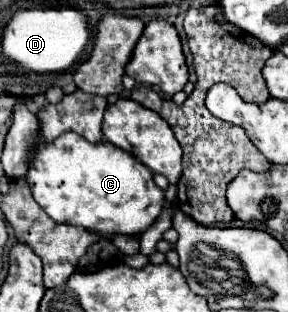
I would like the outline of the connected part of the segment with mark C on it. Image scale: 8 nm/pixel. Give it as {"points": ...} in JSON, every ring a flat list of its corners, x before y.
{"points":[[75,132,61,134,53,144,45,142,45,138,39,134,39,138,35,140,35,152,27,172,27,180,37,204,55,222,83,227,91,232,97,230,101,234,141,236,157,220,165,206,165,194,153,182,153,172,147,166,143,166,135,156,109,142,91,144]]}

